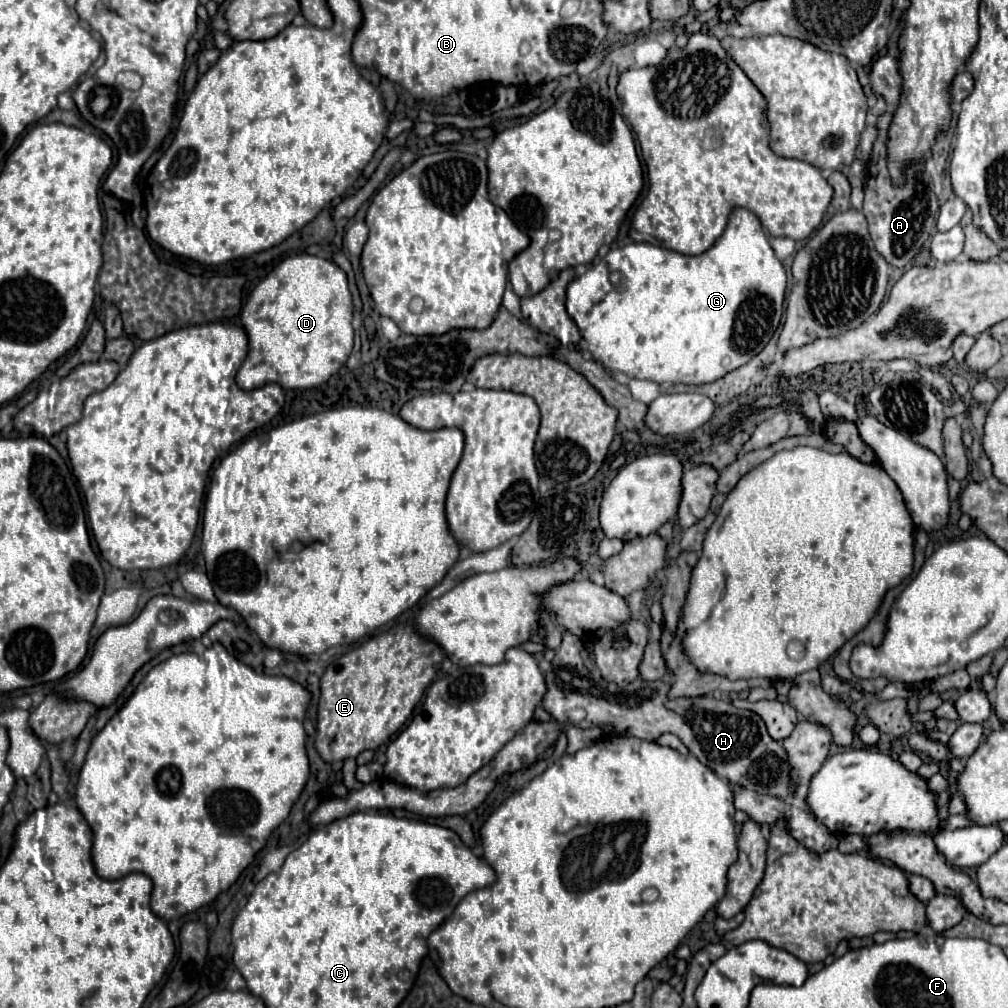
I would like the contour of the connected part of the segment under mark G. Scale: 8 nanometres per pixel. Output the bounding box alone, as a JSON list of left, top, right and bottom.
[567,207,787,385]

